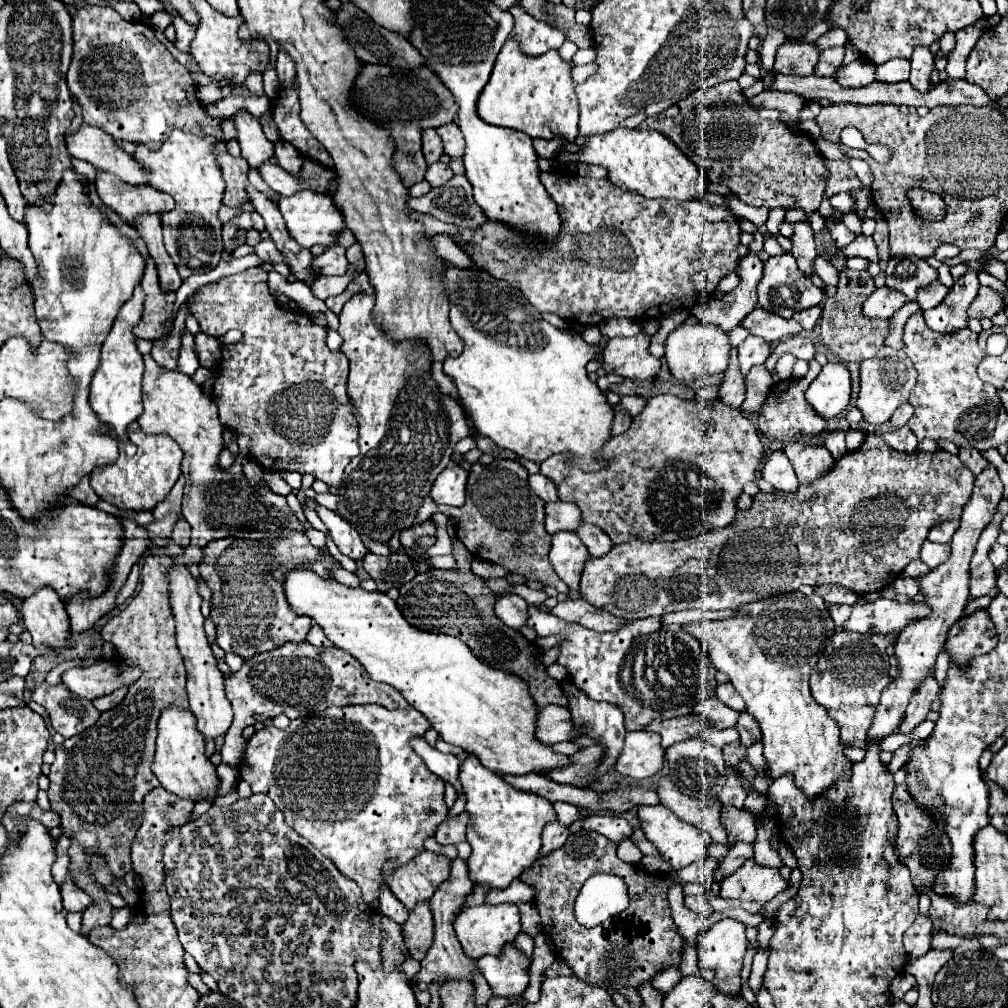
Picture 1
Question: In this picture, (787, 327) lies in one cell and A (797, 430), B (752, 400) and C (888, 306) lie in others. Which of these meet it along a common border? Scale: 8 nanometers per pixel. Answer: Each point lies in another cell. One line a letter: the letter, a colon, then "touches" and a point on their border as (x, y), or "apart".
A: apart
B: apart
C: apart

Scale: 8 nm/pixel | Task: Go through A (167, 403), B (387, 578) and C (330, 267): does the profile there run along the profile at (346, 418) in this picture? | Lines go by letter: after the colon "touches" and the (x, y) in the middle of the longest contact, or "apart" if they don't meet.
A: touches (217, 411)
B: apart
C: apart

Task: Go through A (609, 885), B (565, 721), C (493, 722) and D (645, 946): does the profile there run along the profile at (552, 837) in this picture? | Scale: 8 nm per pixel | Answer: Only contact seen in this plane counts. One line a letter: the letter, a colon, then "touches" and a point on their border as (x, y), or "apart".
A: apart
B: apart
C: apart
D: touches (557, 849)

